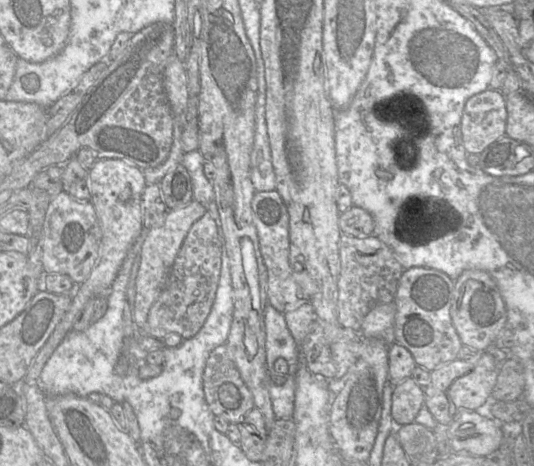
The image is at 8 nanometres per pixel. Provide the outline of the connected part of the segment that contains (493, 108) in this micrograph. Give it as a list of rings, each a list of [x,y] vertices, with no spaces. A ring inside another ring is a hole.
[[[487,90],[471,96],[465,103],[461,133],[468,154],[480,154],[506,135],[506,96],[500,90]]]

